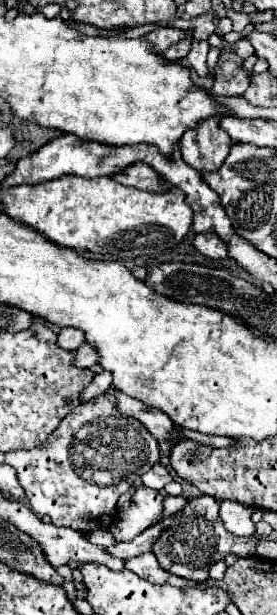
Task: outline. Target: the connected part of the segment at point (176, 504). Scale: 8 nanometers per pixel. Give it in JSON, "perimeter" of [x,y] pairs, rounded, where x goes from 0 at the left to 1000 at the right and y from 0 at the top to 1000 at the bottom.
{"perimeter":[[[603,805],[603,808],[596,808],[596,841],[617,837],[617,834],[632,834],[632,831],[653,831],[653,824],[675,821],[675,815],[682,815],[682,811],[661,808],[661,805],[646,805],[646,808]]]}

